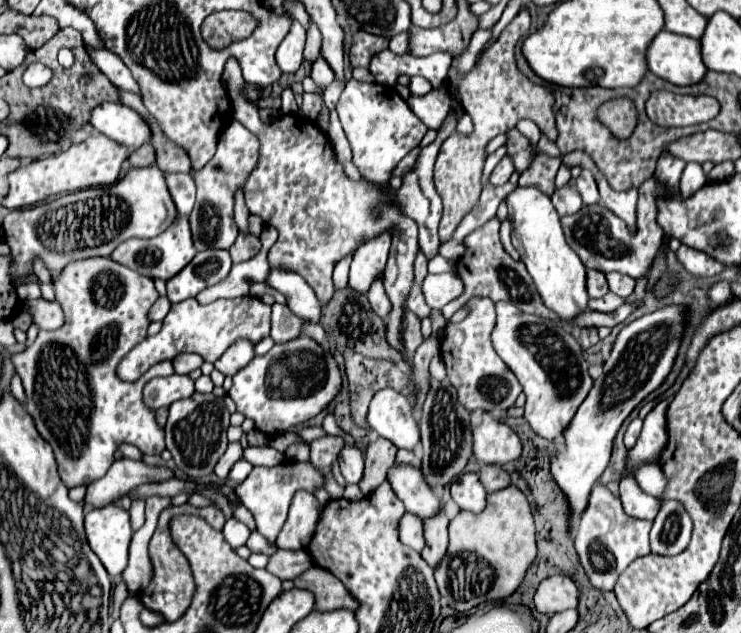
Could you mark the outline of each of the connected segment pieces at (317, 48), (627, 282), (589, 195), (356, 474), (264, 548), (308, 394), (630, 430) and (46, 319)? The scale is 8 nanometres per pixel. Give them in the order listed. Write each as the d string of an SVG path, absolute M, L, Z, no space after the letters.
M311 22L311 24L309 24L309 30L307 30L307 40L305 40L303 58L305 58L309 64L313 64L319 54L321 54L321 34L319 34L319 28Z
M609 272L607 282L609 282L609 290L615 292L617 296L621 296L623 300L627 300L635 290L635 280L631 276L625 276L619 272Z
M581 170L579 178L575 182L577 182L577 188L579 188L585 204L597 204L599 202L597 184L595 184L595 178L593 178L593 174L589 170Z
M345 446L339 454L339 462L341 462L341 472L347 480L347 484L357 484L363 478L363 454L359 448L355 446Z
M251 532L249 540L247 540L247 546L251 548L251 552L263 552L263 554L267 554L267 556L271 556L273 552L279 550L277 546L271 546L265 538L261 538L259 532Z
M297 336L285 344L275 344L265 356L255 356L247 366L243 366L233 376L233 386L227 392L237 404L237 412L245 414L255 422L255 428L267 436L275 436L275 432L293 430L307 420L321 414L341 392L341 372L335 356L319 342L309 336Z
M633 418L627 426L627 432L625 432L625 448L631 450L635 446L635 442L639 440L639 434L641 434L641 426L643 426L643 420L641 418Z
M39 298L39 300L25 302L25 308L33 316L33 320L39 324L39 328L43 328L43 330L57 330L65 322L63 310L57 302L47 302L47 300Z

